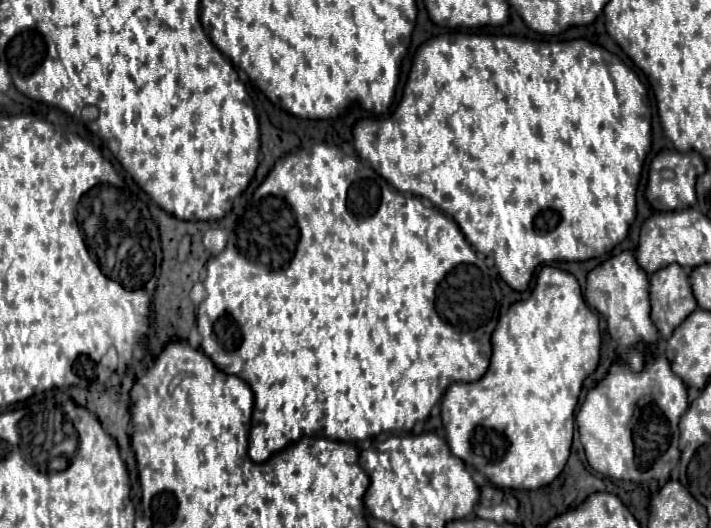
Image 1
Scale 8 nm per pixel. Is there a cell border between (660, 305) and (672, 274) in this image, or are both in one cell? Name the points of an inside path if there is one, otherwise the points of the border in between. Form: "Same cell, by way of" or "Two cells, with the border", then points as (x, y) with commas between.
Same cell, by way of (662, 299)

